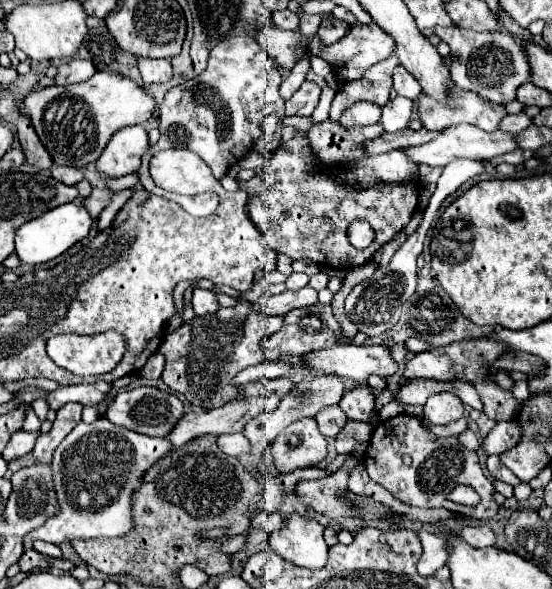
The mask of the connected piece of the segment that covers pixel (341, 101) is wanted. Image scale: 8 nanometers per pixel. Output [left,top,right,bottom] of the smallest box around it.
[329,55,399,123]

